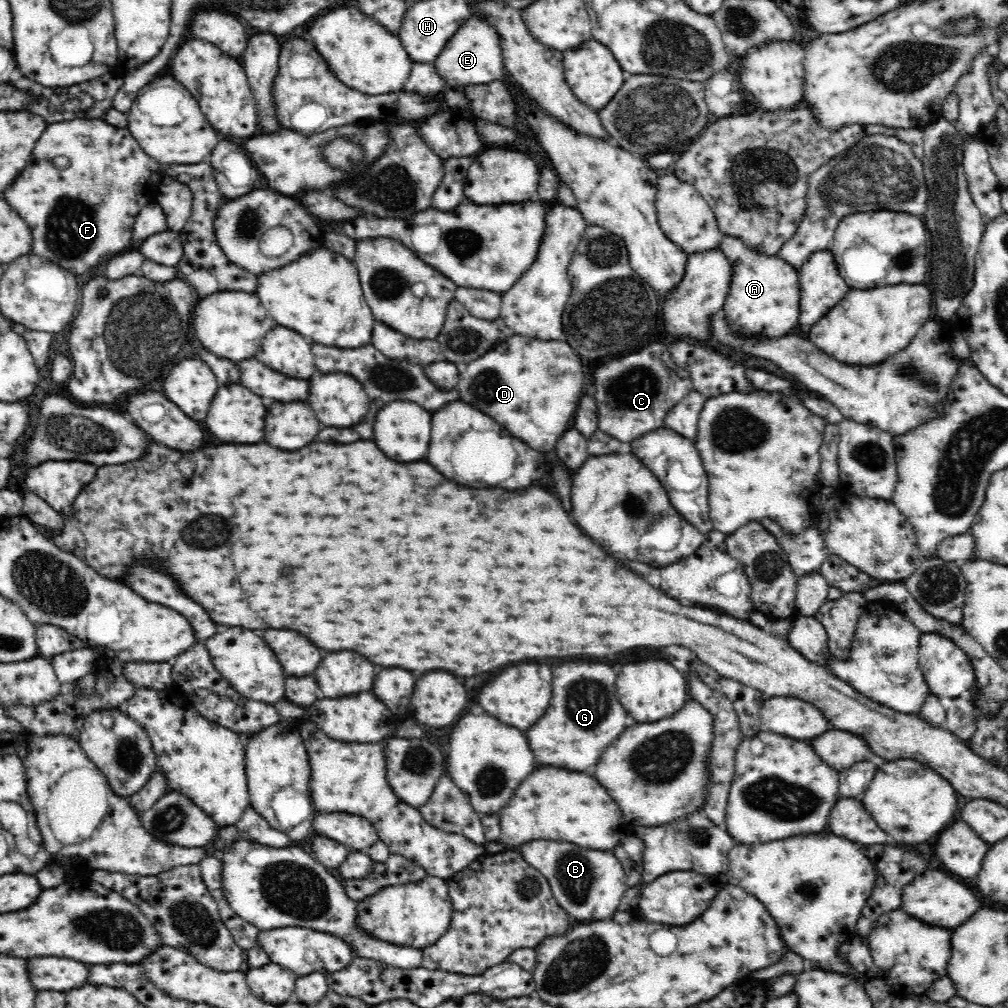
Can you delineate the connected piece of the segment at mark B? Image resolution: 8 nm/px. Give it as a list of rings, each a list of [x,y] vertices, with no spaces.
[[[534,840],[520,845],[519,851],[530,866],[547,878],[558,905],[582,922],[612,918],[618,911],[624,892],[629,888],[623,866],[612,850],[594,852],[576,844]]]

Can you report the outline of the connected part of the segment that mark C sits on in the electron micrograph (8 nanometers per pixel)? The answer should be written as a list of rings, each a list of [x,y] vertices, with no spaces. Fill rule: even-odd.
[[[652,344],[642,352],[612,358],[594,372],[592,380],[600,430],[624,442],[660,428],[668,411],[695,390],[689,372],[672,361],[669,345],[664,344]]]

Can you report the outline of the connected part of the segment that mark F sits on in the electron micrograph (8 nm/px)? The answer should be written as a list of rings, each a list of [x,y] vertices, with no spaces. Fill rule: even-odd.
[[[80,118],[69,121],[58,121],[50,124],[50,126],[46,128],[46,132],[42,134],[42,138],[38,140],[38,144],[36,144],[36,148],[34,148],[34,152],[32,152],[30,164],[26,164],[26,168],[24,168],[22,174],[14,180],[14,184],[12,184],[10,188],[6,188],[6,192],[2,192],[2,194],[4,194],[4,198],[8,200],[8,204],[10,204],[22,218],[26,218],[26,222],[30,224],[30,230],[32,230],[32,236],[34,236],[34,244],[32,244],[31,252],[43,259],[50,260],[51,263],[62,266],[62,268],[66,270],[72,270],[72,272],[76,272],[76,274],[82,274],[82,272],[86,272],[88,268],[92,268],[92,266],[98,264],[100,258],[104,258],[104,256],[108,256],[108,254],[116,255],[117,252],[122,253],[122,250],[132,242],[133,224],[138,213],[148,202],[156,200],[159,187],[165,177],[162,168],[160,168],[160,164],[161,163],[156,162],[156,160],[152,160],[150,156],[144,154],[144,151],[138,146],[138,142],[136,142],[136,139],[131,135],[131,132],[126,126],[114,126],[108,124],[102,118]],[[56,156],[68,158],[68,166],[66,166],[66,168],[56,168],[54,162],[52,162]]]

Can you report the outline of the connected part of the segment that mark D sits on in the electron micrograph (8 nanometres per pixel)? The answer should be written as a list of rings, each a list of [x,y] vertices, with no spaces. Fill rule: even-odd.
[[[514,334],[510,336],[508,340],[498,342],[494,348],[489,352],[486,352],[483,356],[470,361],[468,364],[463,366],[461,368],[461,373],[459,374],[457,386],[460,400],[471,404],[474,408],[480,410],[480,412],[483,412],[488,416],[492,416],[492,418],[494,418],[494,420],[499,424],[504,424],[504,429],[507,434],[510,432],[510,434],[514,434],[516,438],[520,438],[520,440],[528,442],[528,446],[530,446],[530,448],[540,450],[540,452],[546,452],[546,450],[552,450],[552,448],[554,448],[554,444],[558,442],[558,438],[560,438],[560,436],[570,428],[572,416],[574,416],[574,412],[576,412],[576,406],[578,406],[578,402],[580,402],[580,398],[582,398],[582,394],[584,394],[584,366],[582,366],[580,358],[574,354],[574,350],[572,350],[566,342],[558,342],[558,340],[548,340],[548,342],[544,342],[544,340],[538,340],[536,338],[534,338],[534,340],[530,340],[527,336]]]

